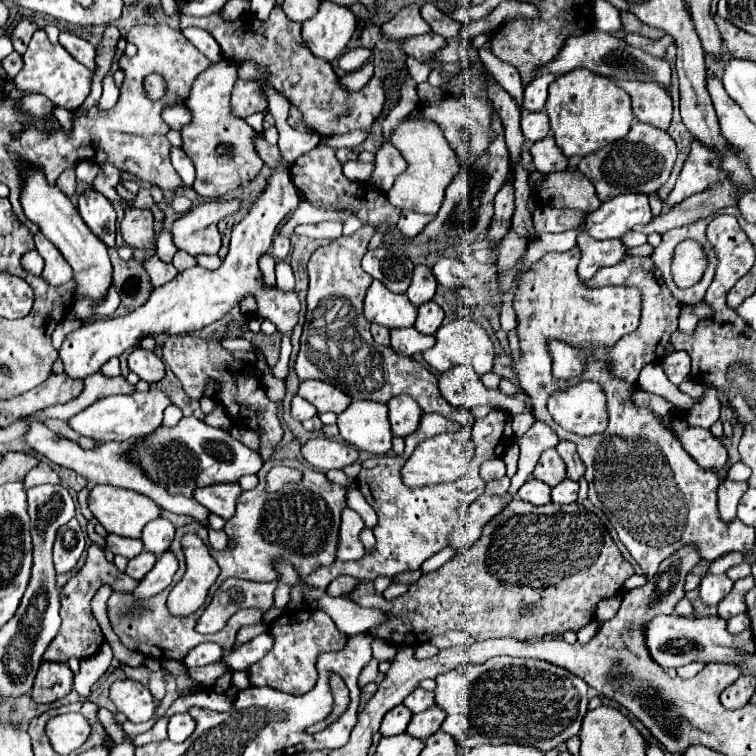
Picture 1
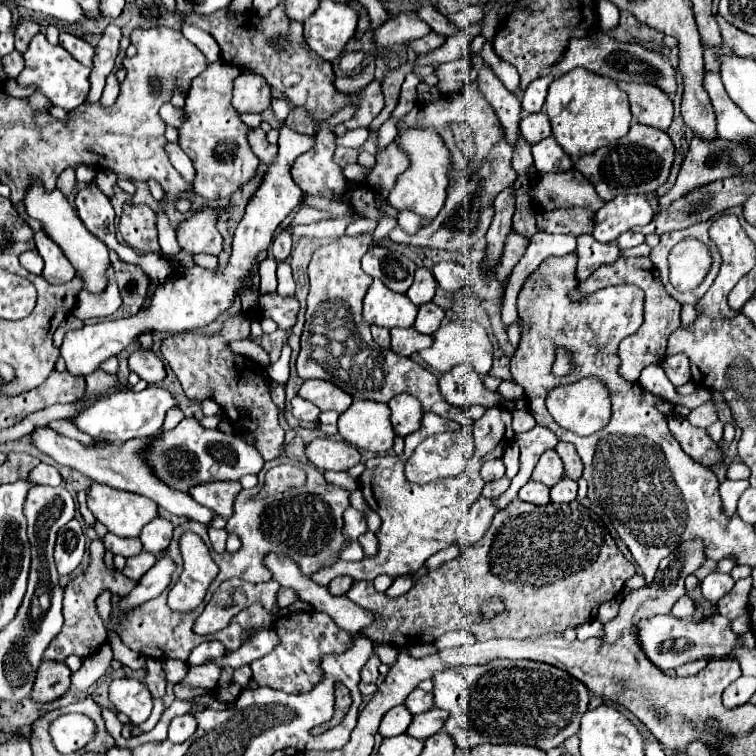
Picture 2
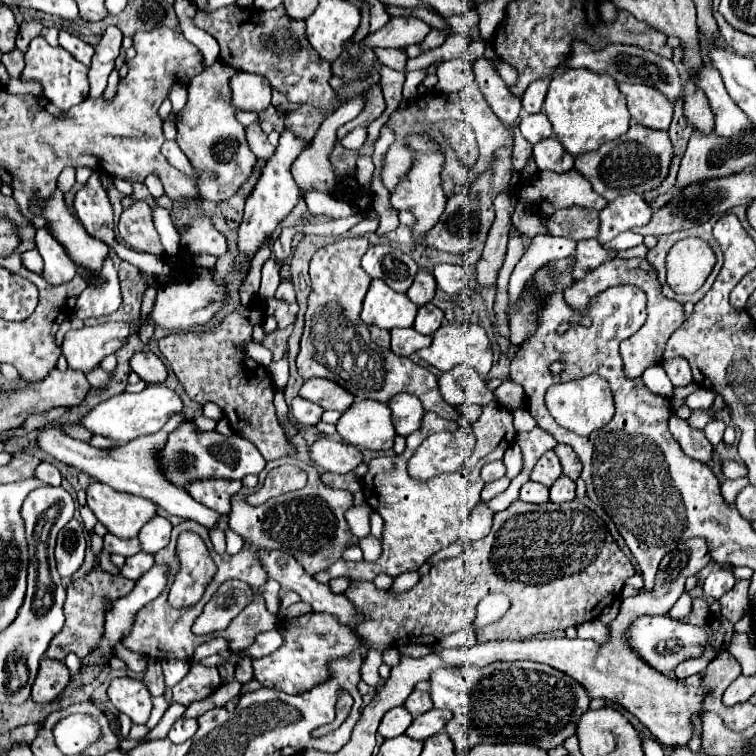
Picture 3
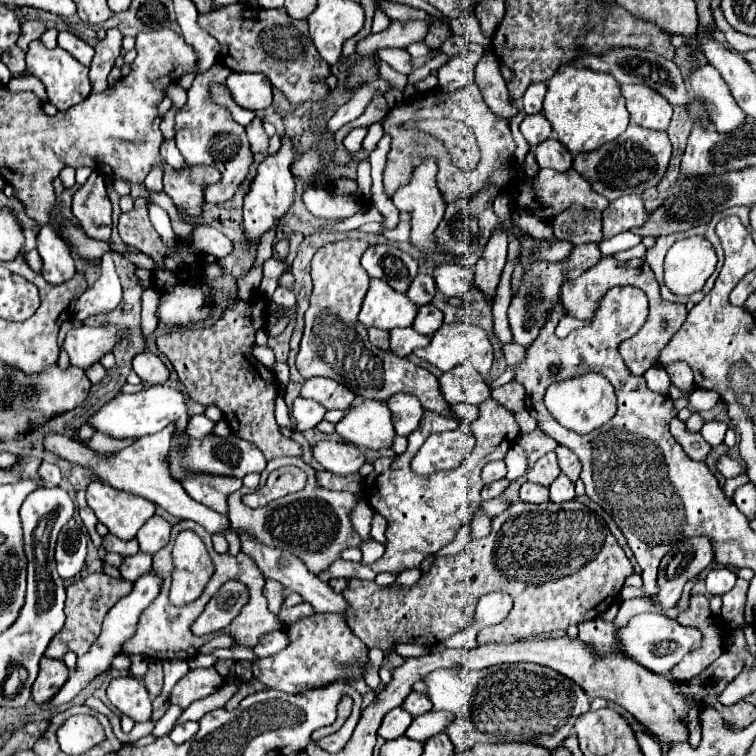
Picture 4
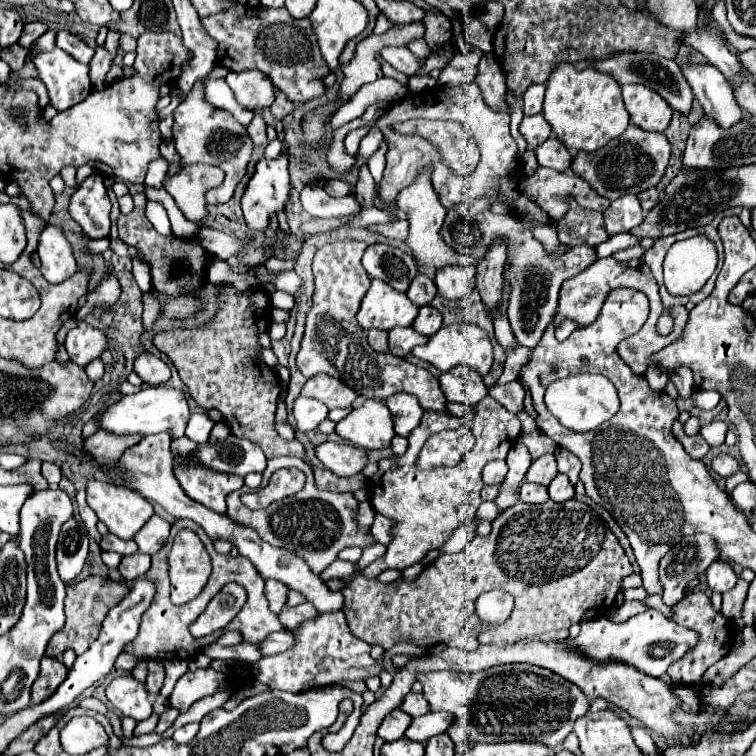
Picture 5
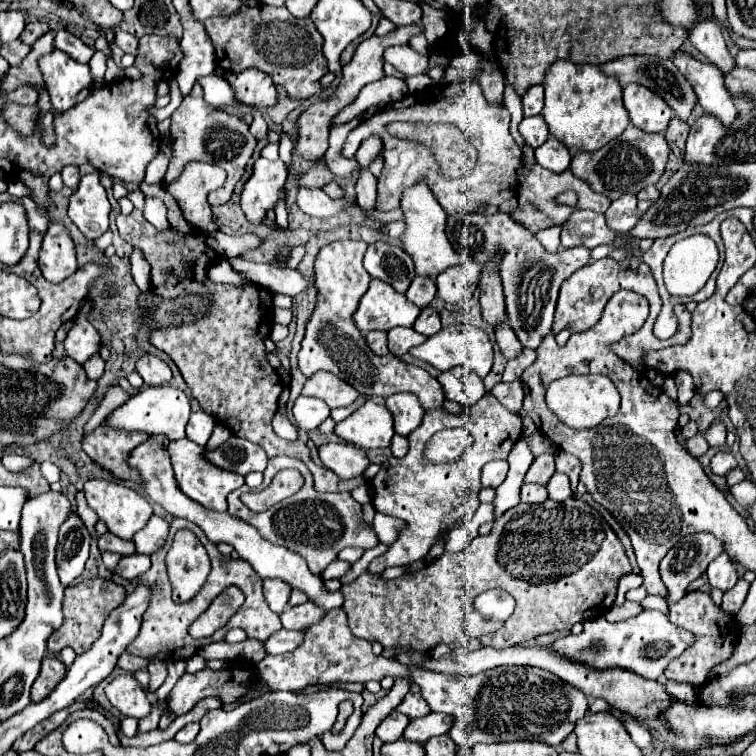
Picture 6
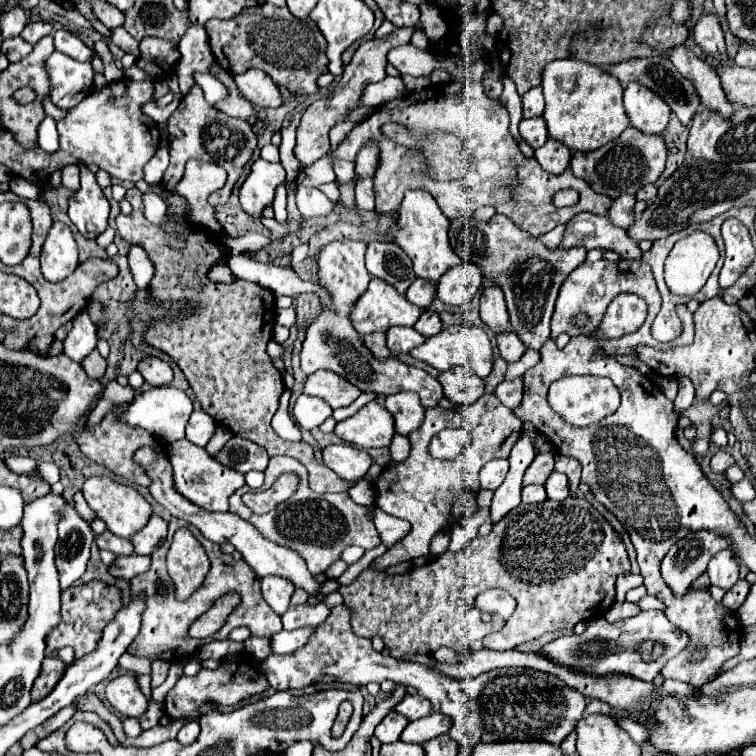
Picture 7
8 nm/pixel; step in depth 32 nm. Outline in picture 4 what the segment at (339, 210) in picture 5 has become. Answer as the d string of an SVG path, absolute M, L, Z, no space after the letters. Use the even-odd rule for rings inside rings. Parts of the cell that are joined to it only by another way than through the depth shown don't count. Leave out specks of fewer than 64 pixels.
M306 188L302 202L310 214L326 220L350 218L362 208L354 196L332 196L324 188Z

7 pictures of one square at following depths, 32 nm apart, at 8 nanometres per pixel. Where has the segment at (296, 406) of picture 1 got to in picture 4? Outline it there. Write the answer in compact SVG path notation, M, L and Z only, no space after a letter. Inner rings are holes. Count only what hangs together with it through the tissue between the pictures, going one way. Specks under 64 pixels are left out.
M306 398L294 400L292 416L296 418L296 428L300 432L316 428L316 424L324 420L324 414L326 414L326 408L322 404L318 404L316 400L306 400Z

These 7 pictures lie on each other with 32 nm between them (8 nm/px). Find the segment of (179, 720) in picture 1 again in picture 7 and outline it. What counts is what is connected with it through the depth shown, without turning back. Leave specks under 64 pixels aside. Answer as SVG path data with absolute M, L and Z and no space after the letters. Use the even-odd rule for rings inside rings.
M186 722L178 732L178 742L180 744L192 744L198 738L198 734L200 734L198 722Z

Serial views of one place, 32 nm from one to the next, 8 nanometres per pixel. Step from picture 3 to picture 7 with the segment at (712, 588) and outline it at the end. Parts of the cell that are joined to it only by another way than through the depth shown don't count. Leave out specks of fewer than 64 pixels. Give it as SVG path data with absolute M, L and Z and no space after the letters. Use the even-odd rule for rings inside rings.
M730 548L726 550L720 550L708 564L708 576L710 576L710 582L714 586L720 586L724 590L730 590L736 582L738 582L738 570L740 570L740 564L736 560L736 556L732 554Z

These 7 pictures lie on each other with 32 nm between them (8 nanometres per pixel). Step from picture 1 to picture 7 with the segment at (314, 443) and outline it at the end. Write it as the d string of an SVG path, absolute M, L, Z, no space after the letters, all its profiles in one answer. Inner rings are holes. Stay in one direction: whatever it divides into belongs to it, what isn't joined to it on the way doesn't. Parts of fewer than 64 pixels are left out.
M332 444L322 450L322 456L324 464L346 482L356 482L364 478L374 464L372 456L366 450L360 450L350 444Z

